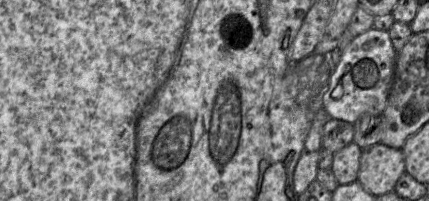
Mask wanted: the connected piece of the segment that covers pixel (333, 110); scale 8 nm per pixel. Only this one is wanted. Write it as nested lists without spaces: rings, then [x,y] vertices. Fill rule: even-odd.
[[[372,27],[355,37],[342,51],[322,96],[322,105],[329,118],[354,124],[363,114],[380,116],[386,108],[393,84],[397,54],[388,31]],[[338,84],[343,87],[343,95],[334,99],[331,93]]]

